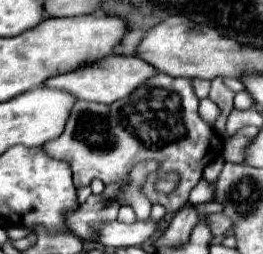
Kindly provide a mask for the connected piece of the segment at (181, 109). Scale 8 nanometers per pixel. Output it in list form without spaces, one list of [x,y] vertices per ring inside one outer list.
[[[158,73],[154,79],[148,79],[138,87],[138,91],[110,107],[76,101],[62,135],[42,145],[42,149],[46,155],[52,155],[52,159],[62,159],[72,167],[74,185],[78,189],[90,185],[92,179],[100,179],[106,185],[116,181],[120,183],[138,161],[156,159],[162,167],[156,177],[174,171],[180,177],[178,187],[172,193],[160,193],[156,191],[156,177],[150,175],[144,191],[152,203],[160,203],[170,213],[176,213],[188,203],[188,193],[200,181],[204,167],[222,153],[222,139],[206,121],[200,119],[192,80]]]

